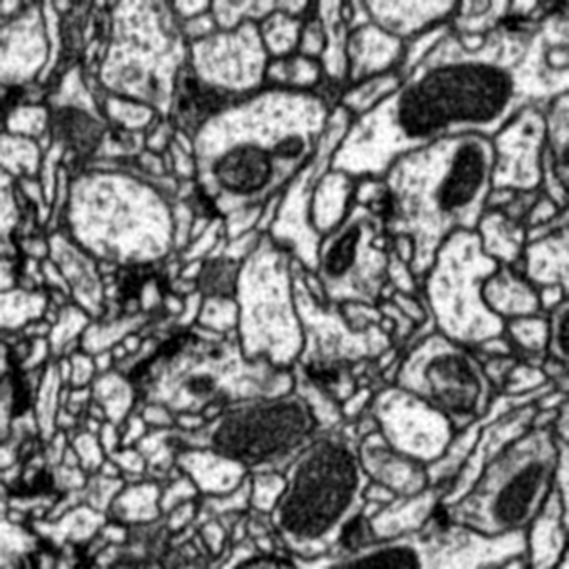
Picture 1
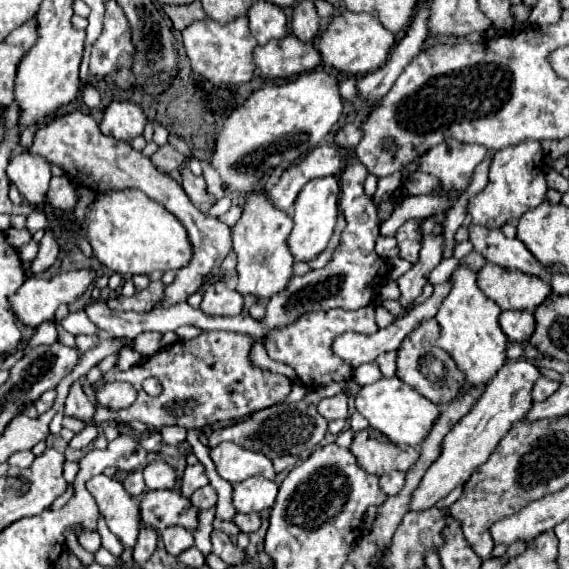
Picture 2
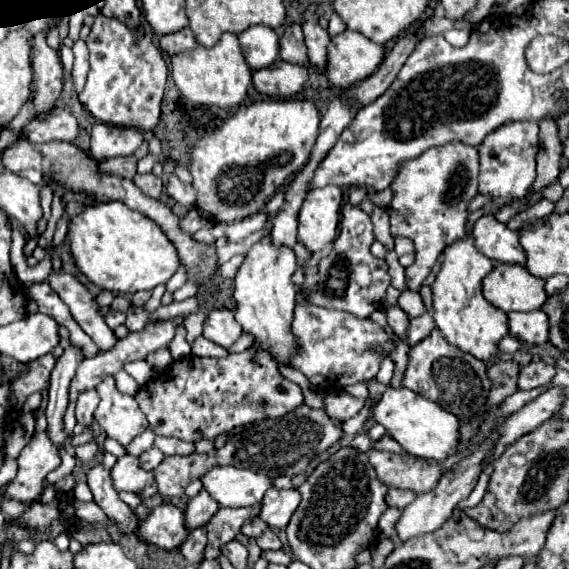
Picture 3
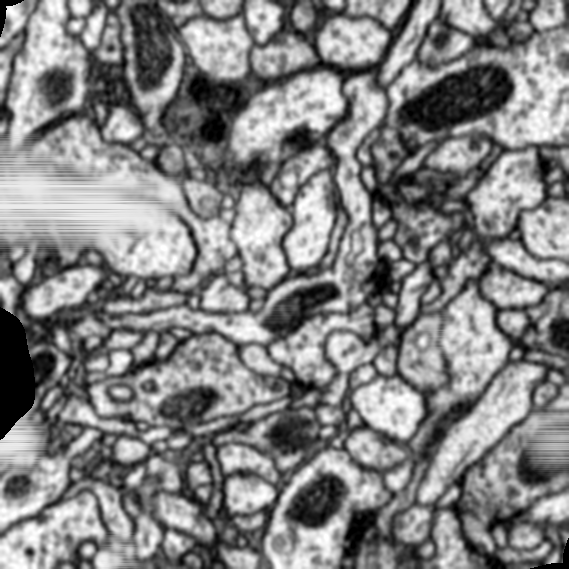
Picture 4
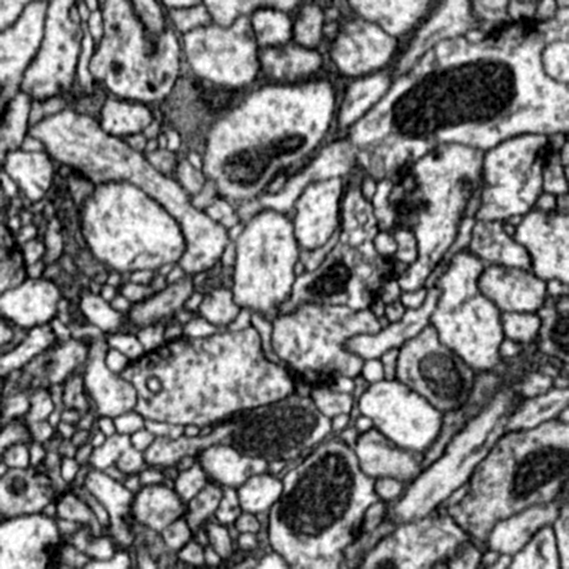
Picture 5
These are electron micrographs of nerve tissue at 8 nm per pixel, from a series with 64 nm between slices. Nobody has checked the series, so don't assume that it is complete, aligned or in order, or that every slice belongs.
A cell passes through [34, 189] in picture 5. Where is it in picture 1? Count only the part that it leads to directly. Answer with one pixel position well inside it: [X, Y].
[21, 157]

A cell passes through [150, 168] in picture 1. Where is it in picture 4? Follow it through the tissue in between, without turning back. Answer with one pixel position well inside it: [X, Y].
[171, 161]

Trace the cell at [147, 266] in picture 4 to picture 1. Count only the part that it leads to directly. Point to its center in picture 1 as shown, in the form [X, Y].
[119, 221]

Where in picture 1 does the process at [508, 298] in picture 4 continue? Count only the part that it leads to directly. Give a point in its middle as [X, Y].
[515, 298]

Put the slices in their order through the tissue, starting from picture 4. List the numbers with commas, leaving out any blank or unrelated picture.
4, 2, 5, 3, 1

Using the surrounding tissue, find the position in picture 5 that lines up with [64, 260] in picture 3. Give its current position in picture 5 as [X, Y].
[66, 231]

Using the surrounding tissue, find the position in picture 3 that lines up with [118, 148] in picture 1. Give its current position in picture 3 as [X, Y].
[110, 174]

